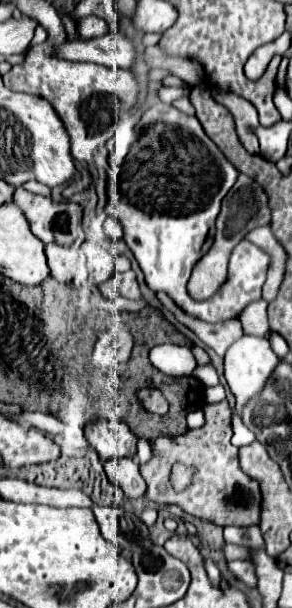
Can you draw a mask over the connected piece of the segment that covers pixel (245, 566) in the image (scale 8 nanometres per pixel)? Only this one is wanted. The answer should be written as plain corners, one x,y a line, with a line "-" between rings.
233,560
229,562
229,570
235,572
235,576
245,582
247,586
255,586
257,578
255,578
255,566
249,560

